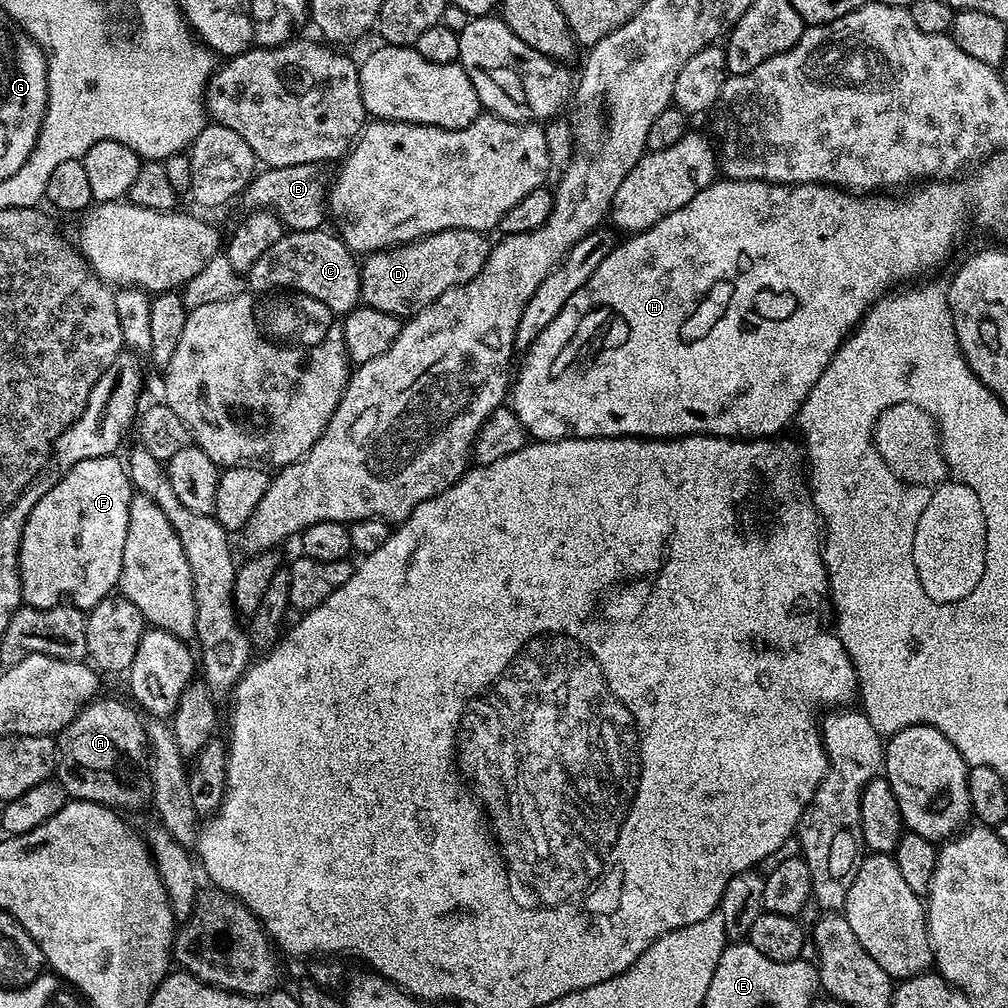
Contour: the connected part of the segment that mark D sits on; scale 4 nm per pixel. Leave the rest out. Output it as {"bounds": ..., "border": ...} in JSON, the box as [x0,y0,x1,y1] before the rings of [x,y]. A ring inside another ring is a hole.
{"bounds":[360,228,489,318],"border":[[[455,228],[423,236],[411,244],[370,252],[360,264],[360,298],[367,307],[401,318],[426,310],[446,290],[470,282],[486,266],[489,237],[483,232]]]}

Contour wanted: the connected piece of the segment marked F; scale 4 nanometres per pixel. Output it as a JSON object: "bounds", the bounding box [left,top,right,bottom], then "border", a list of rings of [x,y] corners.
{"bounds":[20,455,134,610],"border":[[[111,455],[78,462],[78,466],[63,473],[38,506],[30,510],[20,547],[20,595],[27,607],[59,608],[70,602],[73,608],[87,610],[117,591],[134,489],[125,461],[116,459],[120,458]]]}

